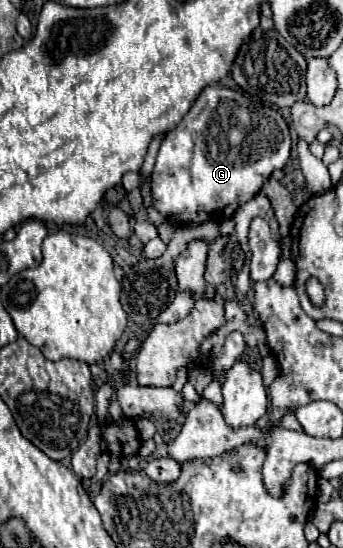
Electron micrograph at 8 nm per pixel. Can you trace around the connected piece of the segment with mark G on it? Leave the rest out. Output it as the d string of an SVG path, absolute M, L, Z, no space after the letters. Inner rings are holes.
M218 84L204 88L198 100L194 102L190 114L184 116L184 120L164 136L156 157L156 166L152 172L154 208L178 222L200 224L208 220L222 222L226 218L232 218L242 204L246 204L250 198L258 194L258 188L264 184L264 180L268 180L272 170L284 168L290 158L292 140L290 140L290 128L284 116L270 106L262 106L260 102L252 104L250 98L246 98L236 90L230 90ZM178 168L180 168L180 174L186 172L190 178L180 178Z

